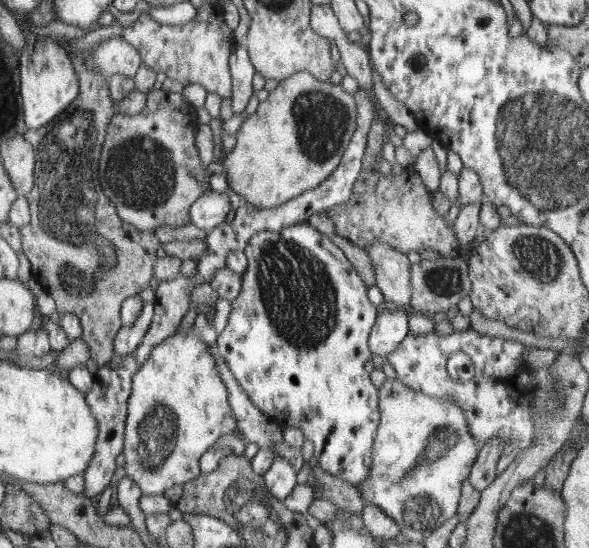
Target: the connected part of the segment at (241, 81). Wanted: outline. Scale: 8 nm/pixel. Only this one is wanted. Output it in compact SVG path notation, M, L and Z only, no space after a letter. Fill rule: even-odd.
M240 38L232 50L229 61L232 80L231 110L233 114L245 114L249 98L253 95L254 66L251 62L245 41Z

